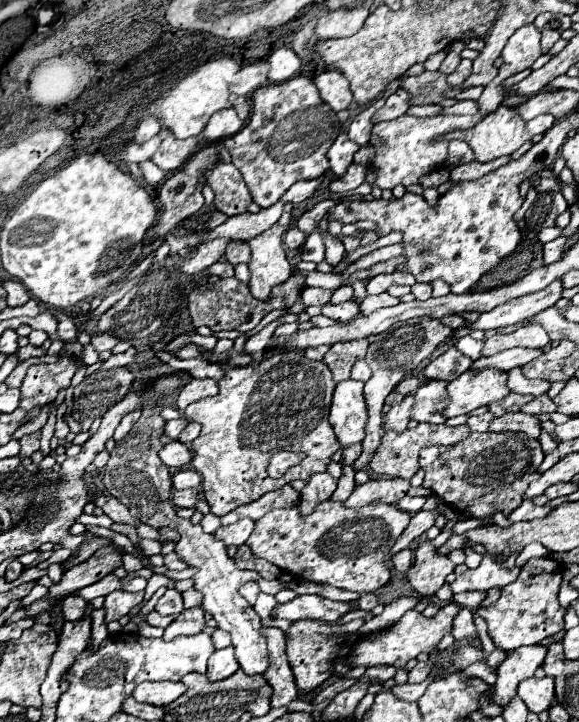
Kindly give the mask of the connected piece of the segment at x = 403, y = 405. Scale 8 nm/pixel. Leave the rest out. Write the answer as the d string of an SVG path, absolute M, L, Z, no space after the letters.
M407 395L401 403L393 405L391 411L385 415L385 429L395 429L395 431L405 431L409 421L411 421L411 411L413 411L415 399L413 395Z

